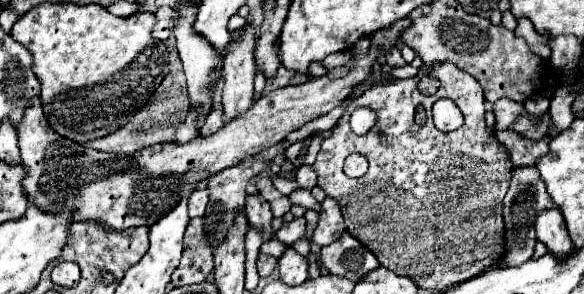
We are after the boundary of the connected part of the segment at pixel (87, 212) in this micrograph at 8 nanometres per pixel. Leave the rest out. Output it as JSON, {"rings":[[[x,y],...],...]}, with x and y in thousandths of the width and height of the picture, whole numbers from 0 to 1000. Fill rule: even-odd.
{"rings":[[[699,61],[678,68],[678,82],[668,82],[637,122],[630,184],[603,190],[592,224],[572,231],[551,265],[531,265],[521,286],[459,313],[425,381],[418,381],[418,395],[404,395],[377,449],[356,469],[339,463],[322,490],[264,490],[226,524],[168,517],[96,456],[72,381],[68,327],[62,327],[41,381],[31,435],[38,558],[48,571],[41,605],[48,680],[86,721],[110,701],[130,707],[130,755],[171,748],[195,782],[260,769],[284,735],[312,667],[325,667],[342,612],[459,510],[462,497],[483,483],[497,449],[551,388],[562,388],[568,367],[599,333],[606,299],[634,259],[637,218],[651,190],[651,163],[658,177],[675,163],[685,136],[685,109],[692,109],[702,75],[705,68]]]}

